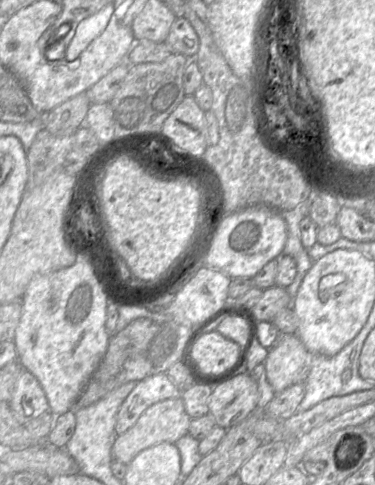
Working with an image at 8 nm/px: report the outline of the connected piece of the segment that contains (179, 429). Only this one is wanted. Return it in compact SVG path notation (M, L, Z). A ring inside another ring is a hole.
M181 397L159 401L148 407L136 423L123 434L117 435L112 447L112 460L129 464L141 451L160 443L175 443L188 433L191 418L185 411Z

